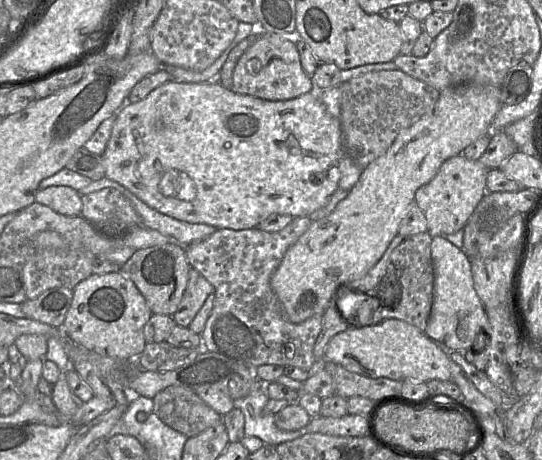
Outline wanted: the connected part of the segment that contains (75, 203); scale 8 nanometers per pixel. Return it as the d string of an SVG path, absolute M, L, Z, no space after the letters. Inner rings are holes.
M50 186L37 190L35 200L66 216L79 216L82 211L81 194L69 186Z

